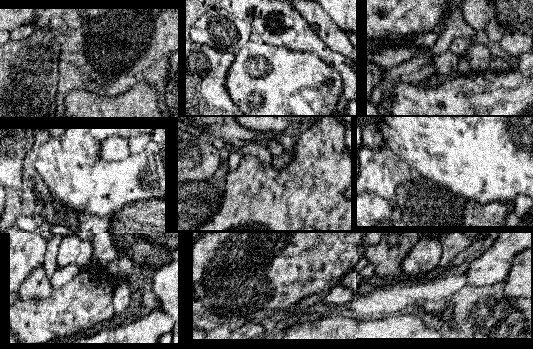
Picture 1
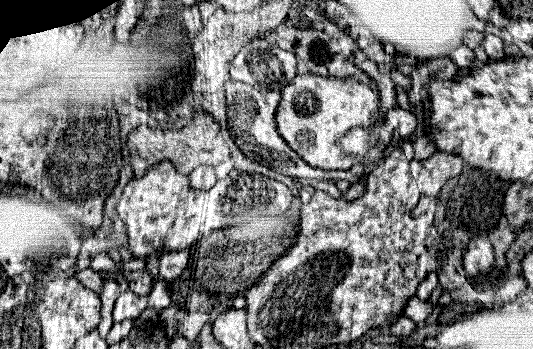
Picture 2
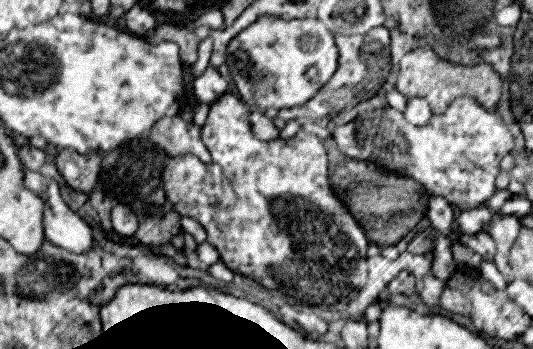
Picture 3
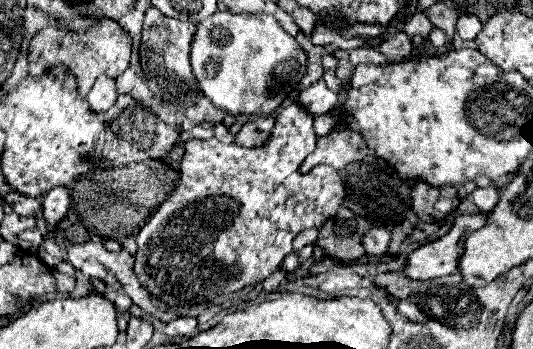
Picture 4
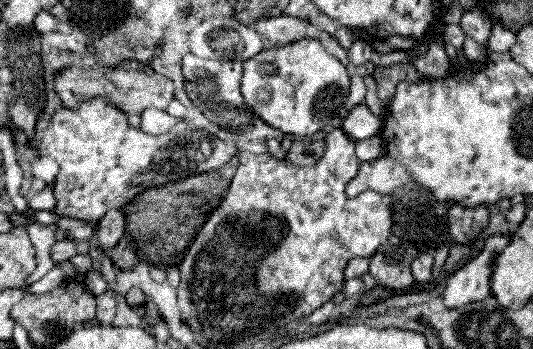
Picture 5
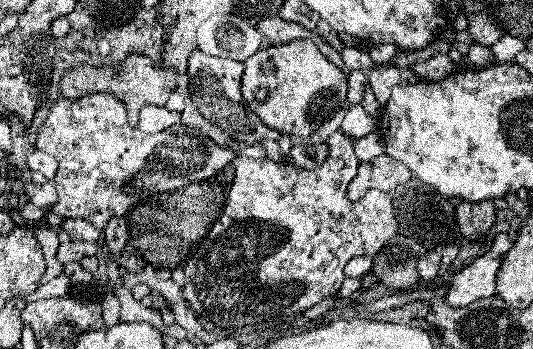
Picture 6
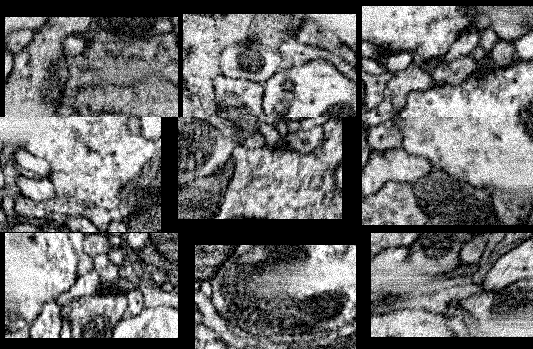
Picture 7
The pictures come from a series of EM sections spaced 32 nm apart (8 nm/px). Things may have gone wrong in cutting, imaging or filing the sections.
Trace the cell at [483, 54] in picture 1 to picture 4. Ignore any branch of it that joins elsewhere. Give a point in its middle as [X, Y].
[438, 38]

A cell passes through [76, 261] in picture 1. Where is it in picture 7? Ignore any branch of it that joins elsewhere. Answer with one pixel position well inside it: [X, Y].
[97, 243]

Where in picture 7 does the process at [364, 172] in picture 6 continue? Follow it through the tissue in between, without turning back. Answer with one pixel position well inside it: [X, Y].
[396, 165]

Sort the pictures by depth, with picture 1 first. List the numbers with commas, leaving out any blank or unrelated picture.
1, 2, 3, 4, 5, 6, 7

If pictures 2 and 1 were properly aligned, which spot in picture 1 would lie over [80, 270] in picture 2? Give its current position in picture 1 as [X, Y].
[3, 228]

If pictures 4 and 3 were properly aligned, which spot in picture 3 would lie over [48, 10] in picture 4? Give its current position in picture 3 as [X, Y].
[490, 43]

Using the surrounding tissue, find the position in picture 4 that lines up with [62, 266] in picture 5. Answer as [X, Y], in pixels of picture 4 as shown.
[14, 241]

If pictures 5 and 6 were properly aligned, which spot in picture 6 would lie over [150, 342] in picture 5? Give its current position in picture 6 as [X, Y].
[156, 334]

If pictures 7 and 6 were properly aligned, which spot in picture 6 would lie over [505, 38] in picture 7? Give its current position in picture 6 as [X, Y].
[483, 42]

